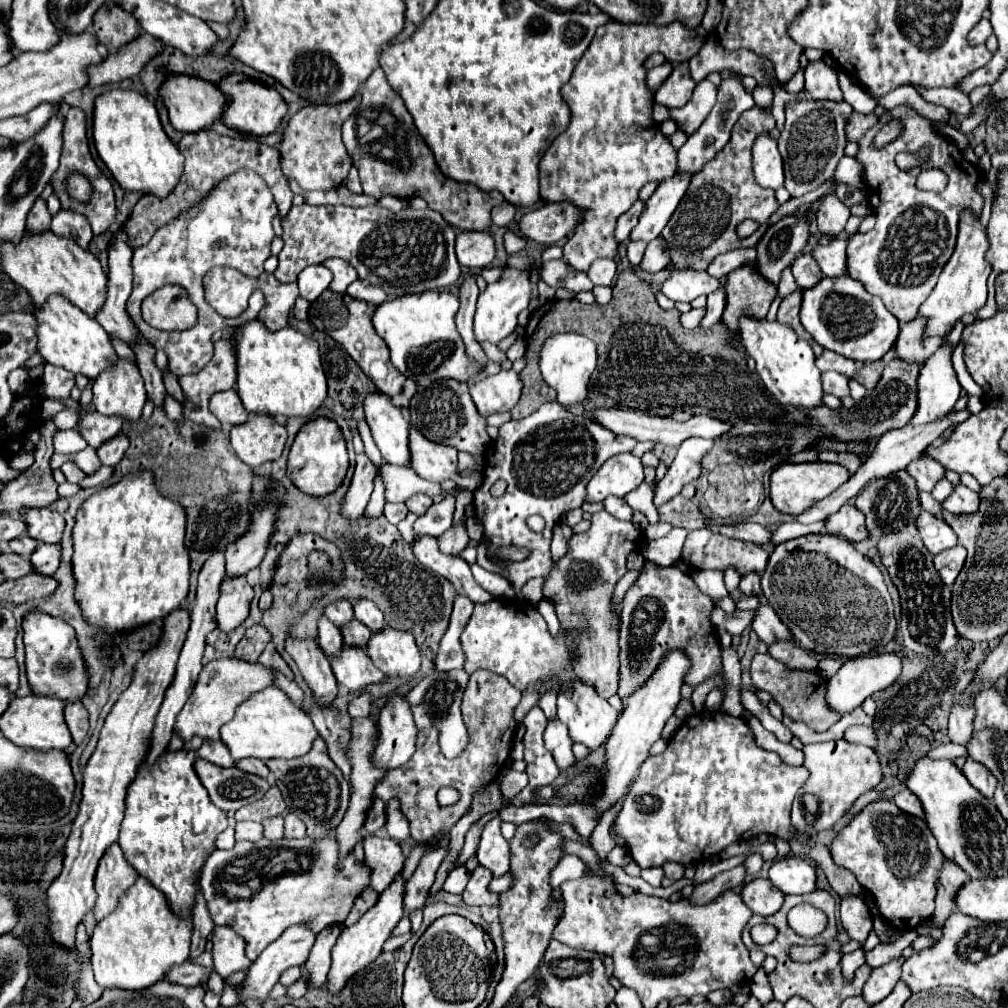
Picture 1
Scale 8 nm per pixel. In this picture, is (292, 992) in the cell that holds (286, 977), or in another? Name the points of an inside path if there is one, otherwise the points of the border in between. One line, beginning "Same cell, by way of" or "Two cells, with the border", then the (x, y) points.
Two cells, with the border (287, 987), (291, 986), (293, 982), (297, 982), (297, 980), (299, 980), (299, 978), (303, 976), (303, 969)

